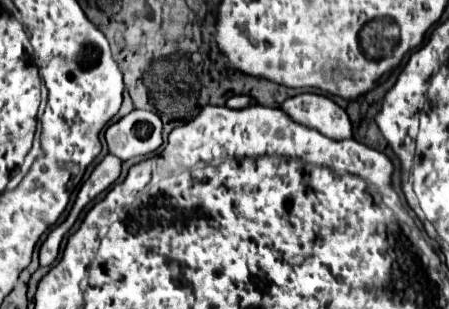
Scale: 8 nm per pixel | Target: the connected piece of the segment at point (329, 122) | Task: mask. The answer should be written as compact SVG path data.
M301 93L287 99L281 109L291 115L293 121L313 127L325 137L331 139L349 139L351 137L351 121L331 97L317 93Z

